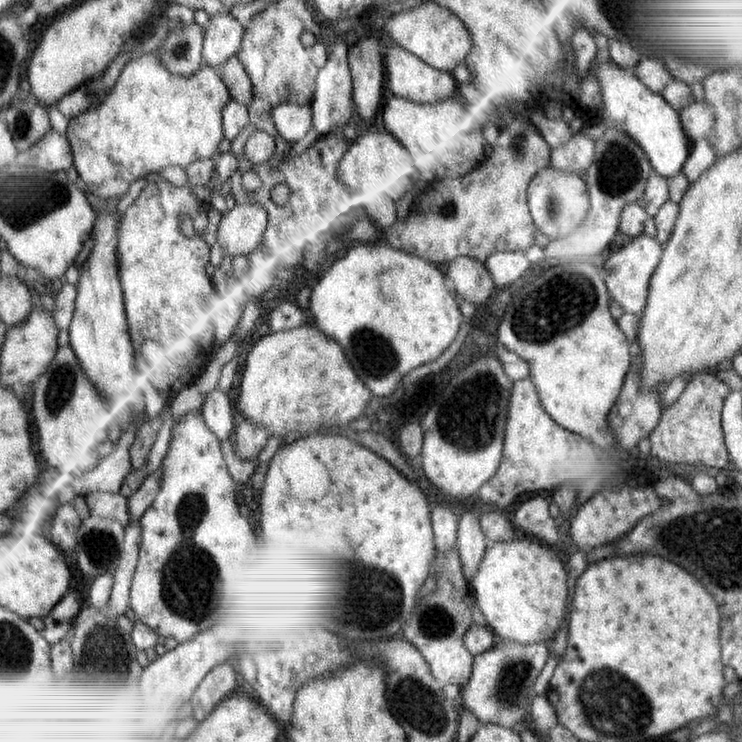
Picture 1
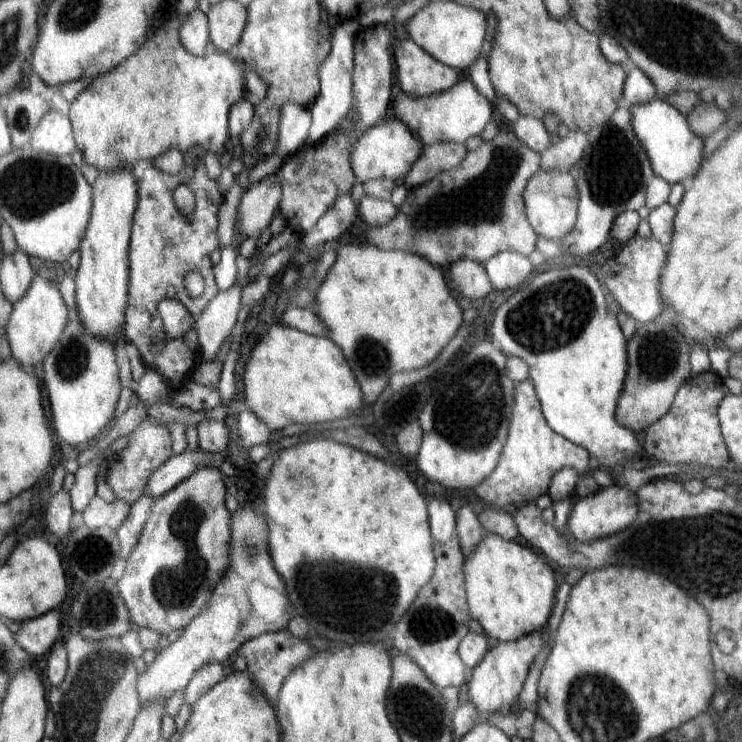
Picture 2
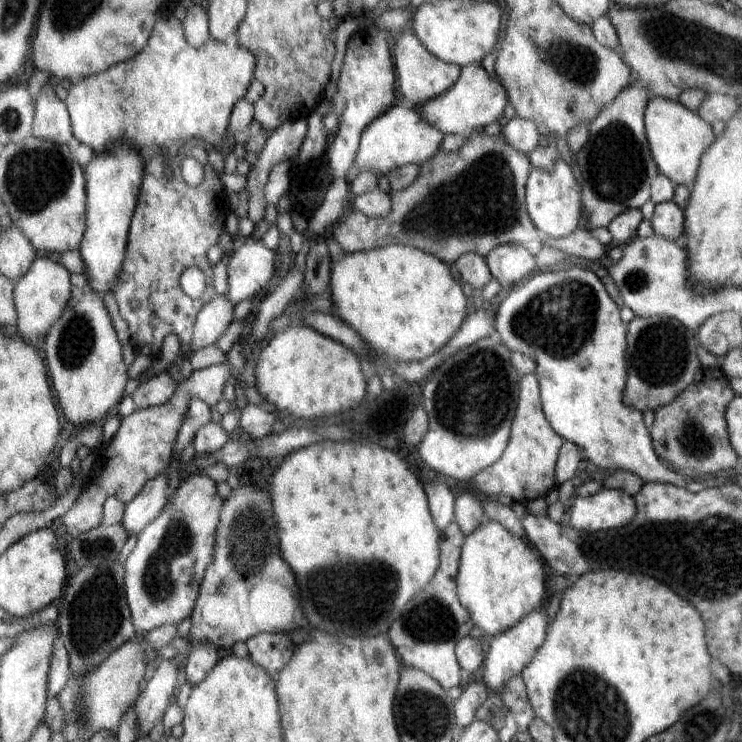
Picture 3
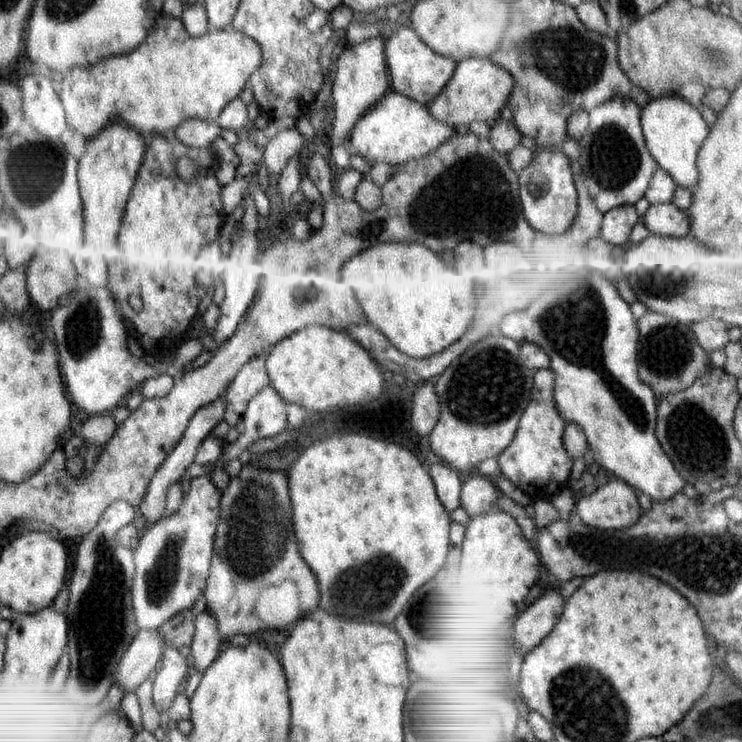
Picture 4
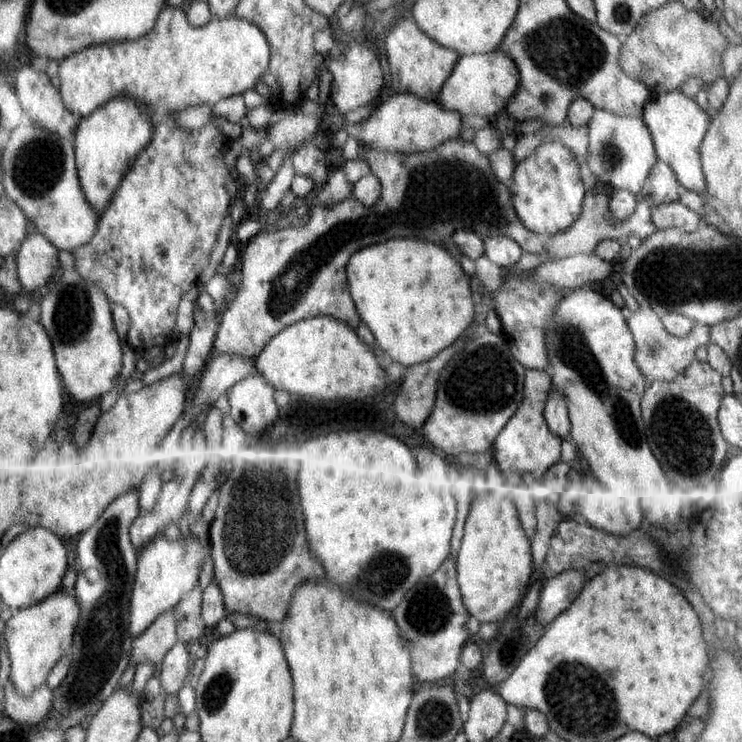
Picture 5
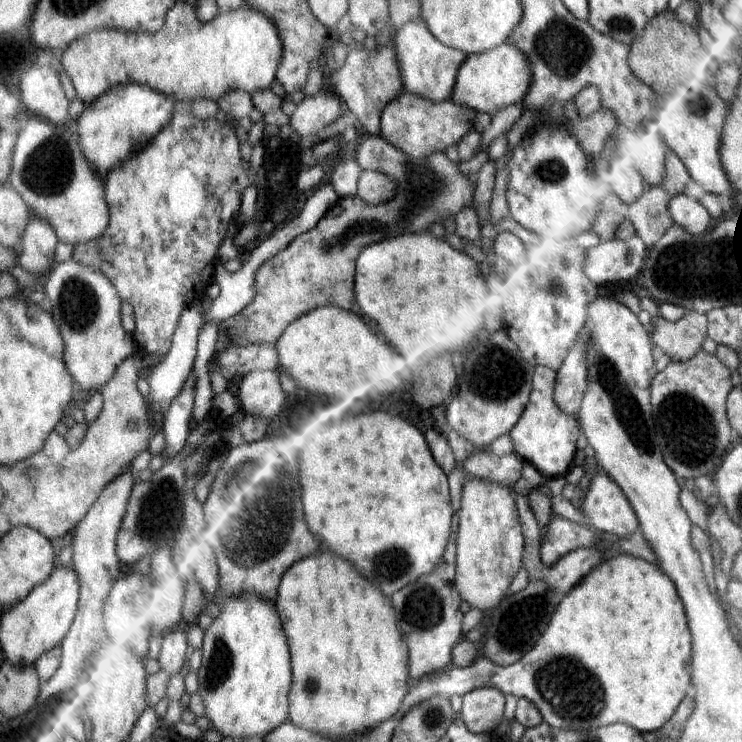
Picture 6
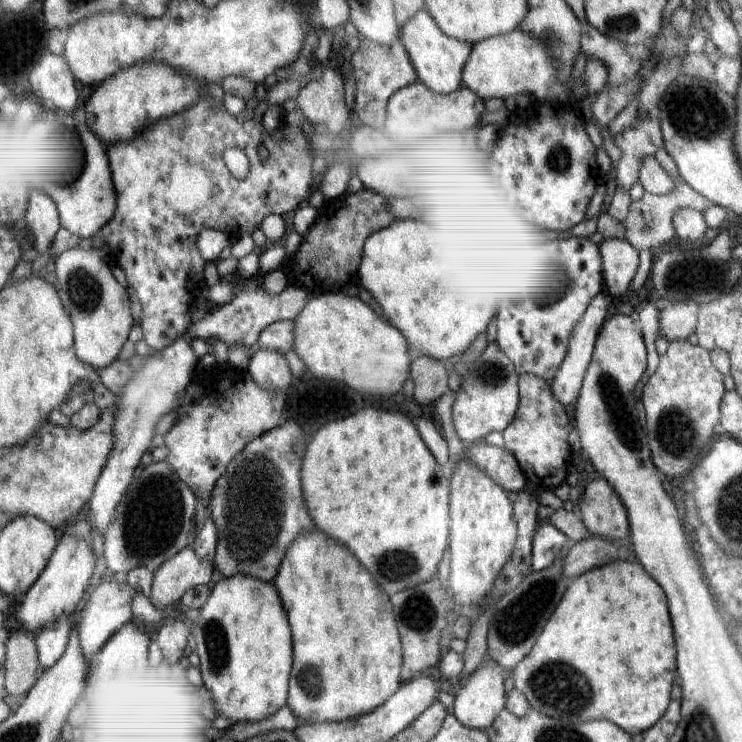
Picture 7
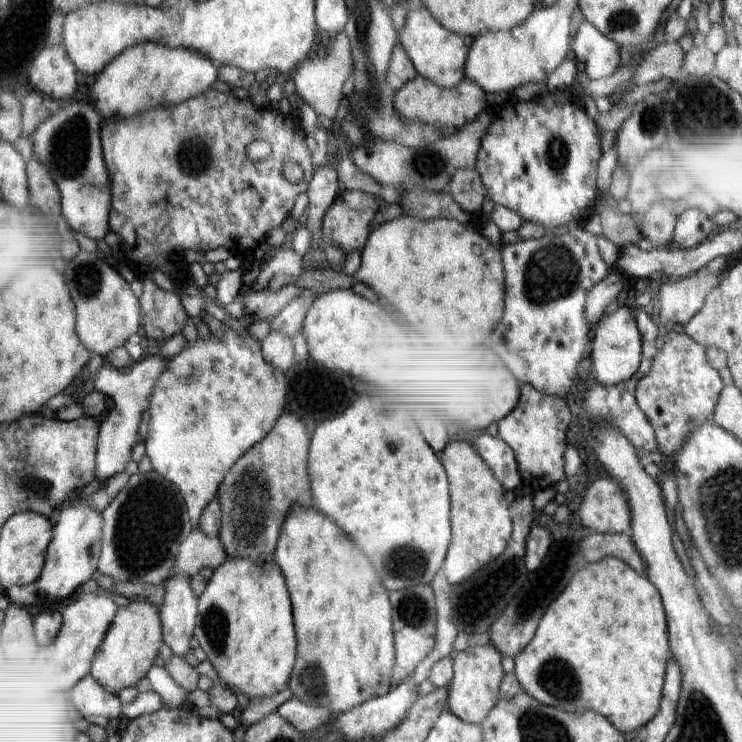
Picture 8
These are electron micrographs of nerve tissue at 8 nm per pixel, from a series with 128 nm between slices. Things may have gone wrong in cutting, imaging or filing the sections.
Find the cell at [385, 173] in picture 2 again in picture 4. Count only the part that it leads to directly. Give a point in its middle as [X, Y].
[397, 131]

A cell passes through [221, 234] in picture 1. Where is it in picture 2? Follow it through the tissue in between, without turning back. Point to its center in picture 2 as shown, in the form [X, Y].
[262, 202]

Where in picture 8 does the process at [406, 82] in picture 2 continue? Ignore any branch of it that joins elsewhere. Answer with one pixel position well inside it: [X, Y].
[442, 56]

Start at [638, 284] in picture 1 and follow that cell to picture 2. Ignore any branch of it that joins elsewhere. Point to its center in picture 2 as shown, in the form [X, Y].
[633, 277]

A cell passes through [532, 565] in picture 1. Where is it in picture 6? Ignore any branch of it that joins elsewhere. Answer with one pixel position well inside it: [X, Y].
[489, 538]

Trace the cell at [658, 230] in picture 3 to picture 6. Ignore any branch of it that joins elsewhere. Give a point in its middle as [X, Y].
[687, 212]

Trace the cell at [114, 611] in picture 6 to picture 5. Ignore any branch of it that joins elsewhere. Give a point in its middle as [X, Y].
[168, 572]

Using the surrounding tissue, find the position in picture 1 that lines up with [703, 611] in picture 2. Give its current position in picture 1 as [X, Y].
[709, 606]

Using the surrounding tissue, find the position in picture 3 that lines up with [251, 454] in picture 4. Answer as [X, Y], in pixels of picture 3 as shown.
[245, 454]

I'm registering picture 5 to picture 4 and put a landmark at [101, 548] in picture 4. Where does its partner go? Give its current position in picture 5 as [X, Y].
[102, 548]

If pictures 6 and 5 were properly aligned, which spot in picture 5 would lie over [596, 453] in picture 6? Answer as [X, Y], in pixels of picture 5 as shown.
[585, 457]

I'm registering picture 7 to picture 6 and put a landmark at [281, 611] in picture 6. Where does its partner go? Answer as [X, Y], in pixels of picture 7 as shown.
[277, 615]

